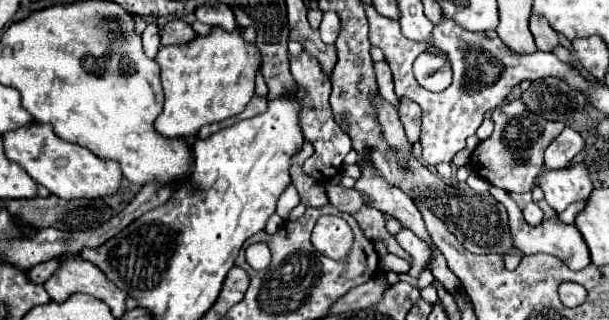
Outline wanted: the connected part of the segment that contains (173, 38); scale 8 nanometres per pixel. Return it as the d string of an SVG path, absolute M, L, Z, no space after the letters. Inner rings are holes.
M170 20L168 24L164 24L160 28L160 44L168 46L168 44L188 44L196 38L196 30L186 24L184 20Z

